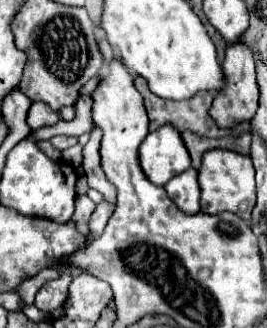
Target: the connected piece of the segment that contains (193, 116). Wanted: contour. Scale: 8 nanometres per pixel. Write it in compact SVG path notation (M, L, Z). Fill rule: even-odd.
M137 77L135 79L135 87L137 91L143 95L145 99L145 109L147 109L147 115L149 115L149 131L155 131L157 127L165 125L165 123L171 123L175 125L181 133L183 131L193 131L197 135L203 135L203 137L227 137L227 135L241 135L241 133L251 133L251 121L247 123L239 123L231 129L223 129L219 127L211 117L209 117L209 107L211 107L211 101L213 101L213 93L209 91L199 91L199 95L193 95L191 99L183 99L183 101L167 101L167 99L161 99L157 95L151 93L151 89L147 87L147 81L143 77Z

